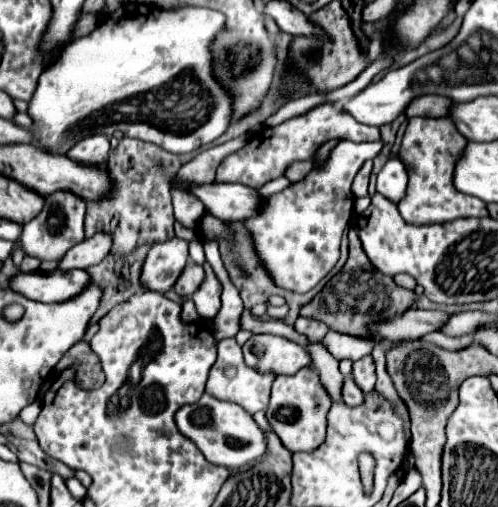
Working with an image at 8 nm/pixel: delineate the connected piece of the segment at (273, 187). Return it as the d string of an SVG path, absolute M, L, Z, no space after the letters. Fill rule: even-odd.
M283 176L283 178L279 178L279 180L267 182L265 188L261 188L259 192L261 192L263 196L273 196L273 194L277 194L277 192L281 192L281 190L285 190L285 188L289 188L289 186L291 186L291 180L287 180L287 178Z

